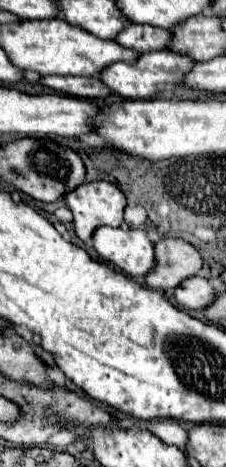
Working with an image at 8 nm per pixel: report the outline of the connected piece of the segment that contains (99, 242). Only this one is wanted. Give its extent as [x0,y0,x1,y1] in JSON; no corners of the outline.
[93,227,155,277]

